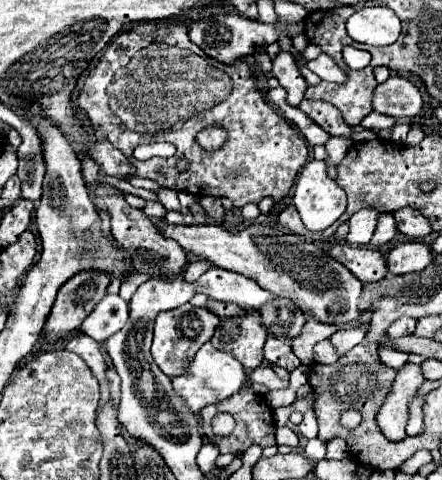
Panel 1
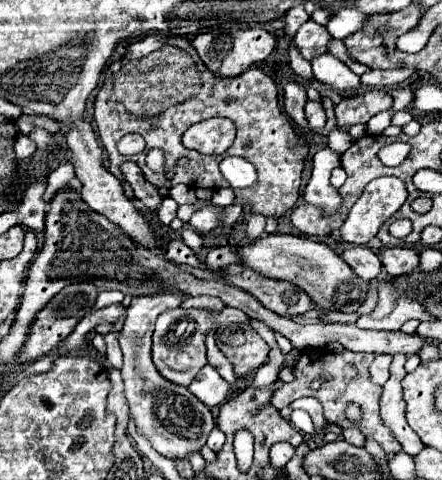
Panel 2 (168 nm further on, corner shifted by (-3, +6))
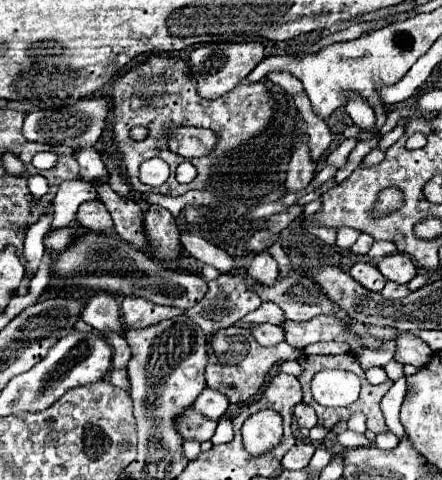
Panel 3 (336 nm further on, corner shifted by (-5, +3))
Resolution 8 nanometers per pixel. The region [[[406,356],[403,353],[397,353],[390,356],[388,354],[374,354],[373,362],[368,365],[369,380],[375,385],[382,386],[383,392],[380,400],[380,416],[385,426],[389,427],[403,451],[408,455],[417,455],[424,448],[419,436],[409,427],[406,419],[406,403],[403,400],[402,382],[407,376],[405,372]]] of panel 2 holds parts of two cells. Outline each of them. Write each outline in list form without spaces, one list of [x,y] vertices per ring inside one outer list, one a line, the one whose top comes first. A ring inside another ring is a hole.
[[[403,353],[393,355],[389,366],[390,377],[382,386],[380,416],[385,426],[389,427],[403,451],[408,455],[417,455],[424,448],[419,436],[409,427],[406,419],[406,403],[403,400],[402,382],[405,372],[406,356]]]
[[[374,354],[373,362],[368,365],[369,380],[373,384],[385,386],[390,377],[389,366],[392,360],[393,357],[388,354]]]

